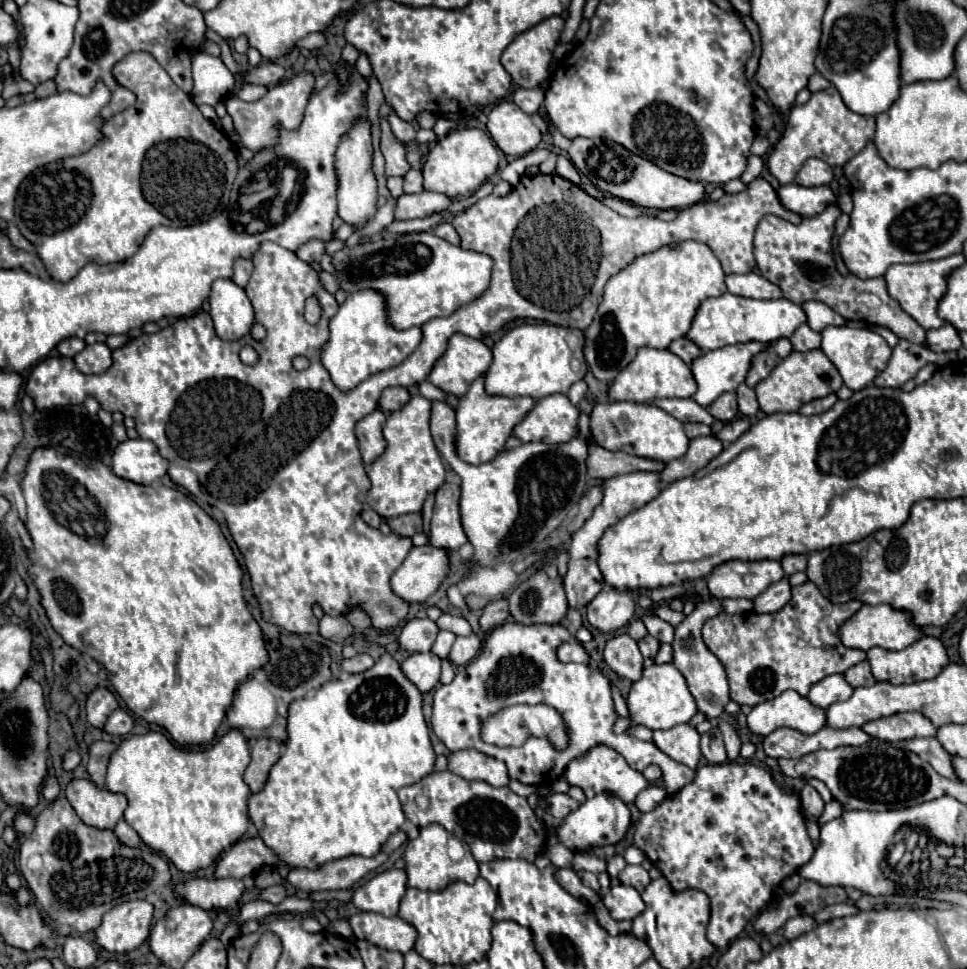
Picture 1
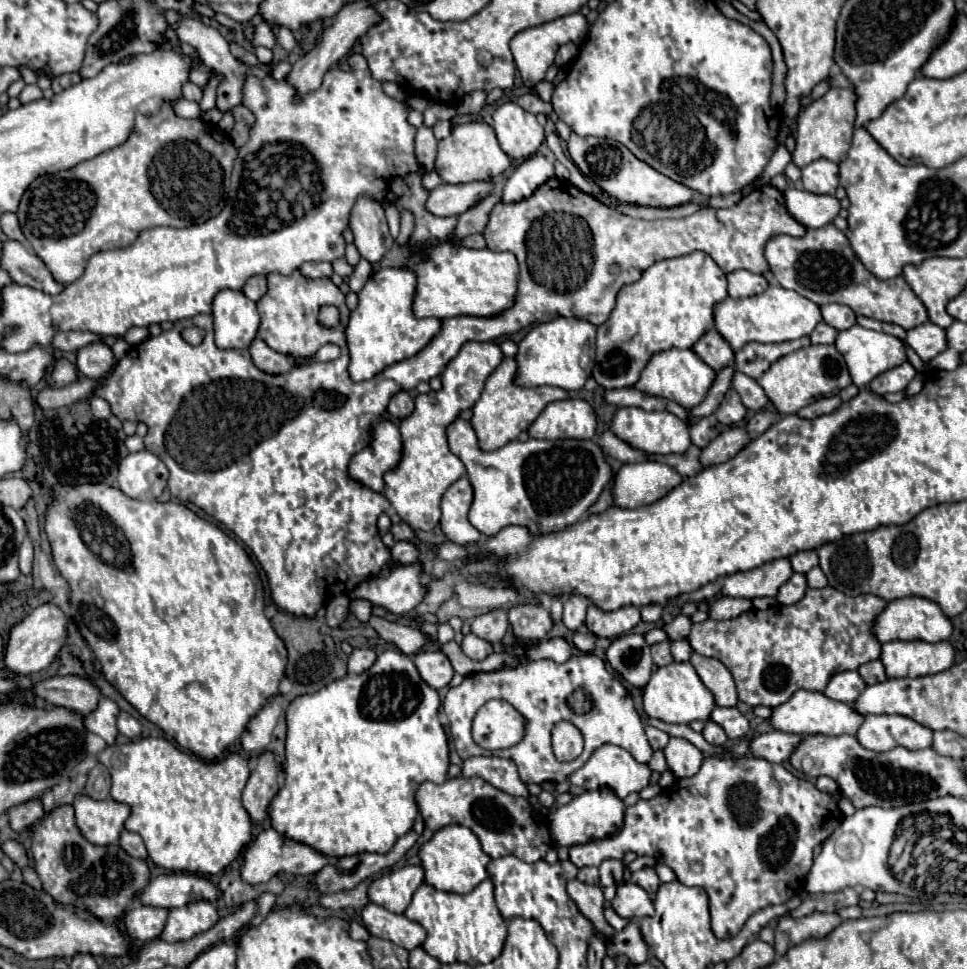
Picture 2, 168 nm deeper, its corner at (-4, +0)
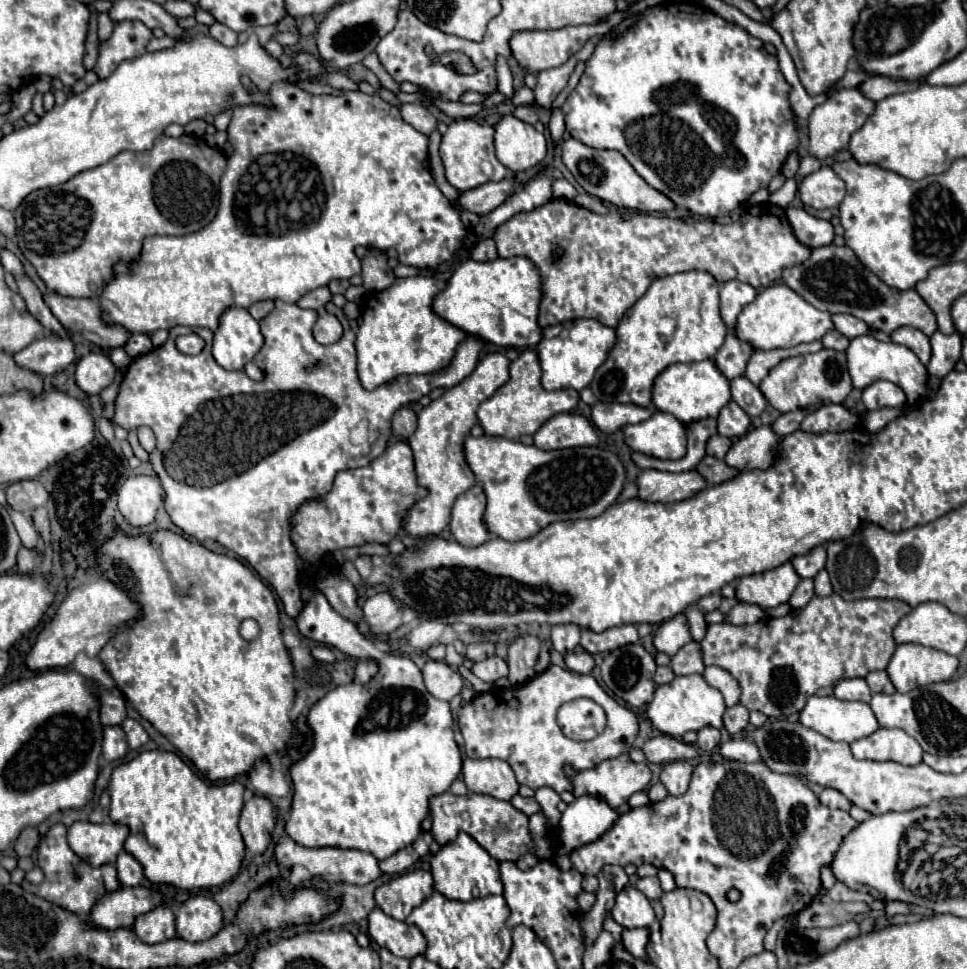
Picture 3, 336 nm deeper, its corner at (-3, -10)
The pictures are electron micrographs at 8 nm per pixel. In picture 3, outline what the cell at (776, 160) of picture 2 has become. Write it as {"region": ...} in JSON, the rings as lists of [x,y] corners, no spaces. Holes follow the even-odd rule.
{"region":[[[796,152],[791,153],[783,167],[783,174],[788,178],[792,178],[796,175],[800,163],[800,157]]]}

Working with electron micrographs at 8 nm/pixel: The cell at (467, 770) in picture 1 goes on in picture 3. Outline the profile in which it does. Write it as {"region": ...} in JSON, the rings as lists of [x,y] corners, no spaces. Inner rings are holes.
{"region":[[[472,760],[462,764],[462,776],[470,792],[488,794],[498,800],[510,800],[518,794],[518,782],[514,770],[504,760]]]}

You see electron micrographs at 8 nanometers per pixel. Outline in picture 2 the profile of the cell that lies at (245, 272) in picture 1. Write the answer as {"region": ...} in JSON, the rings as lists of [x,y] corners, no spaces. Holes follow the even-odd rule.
{"region":[[[255,274],[255,276],[251,276],[251,278],[245,282],[245,286],[243,286],[241,290],[243,290],[243,294],[245,294],[247,298],[251,298],[253,302],[257,302],[257,300],[267,292],[267,280],[265,280],[263,274]]]}

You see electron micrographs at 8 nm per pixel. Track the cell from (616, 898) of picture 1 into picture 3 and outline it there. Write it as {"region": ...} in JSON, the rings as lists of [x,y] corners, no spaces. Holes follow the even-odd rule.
{"region":[[[626,886],[618,894],[616,906],[612,910],[612,918],[624,928],[642,928],[642,926],[650,926],[656,920],[652,904],[634,886]]]}

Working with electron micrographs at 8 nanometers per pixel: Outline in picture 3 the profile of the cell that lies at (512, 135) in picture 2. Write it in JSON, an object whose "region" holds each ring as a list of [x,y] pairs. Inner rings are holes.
{"region":[[[504,116],[496,124],[494,146],[498,160],[512,172],[528,170],[546,158],[544,134],[514,116]]]}

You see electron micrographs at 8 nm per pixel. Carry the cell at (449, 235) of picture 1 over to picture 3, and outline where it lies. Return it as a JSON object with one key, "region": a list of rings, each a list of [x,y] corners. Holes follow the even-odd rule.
{"region":[[[486,238],[486,240],[480,240],[474,250],[470,252],[470,258],[472,260],[478,260],[478,262],[488,262],[488,260],[496,260],[498,258],[498,252],[496,252],[496,242],[492,238]]]}

